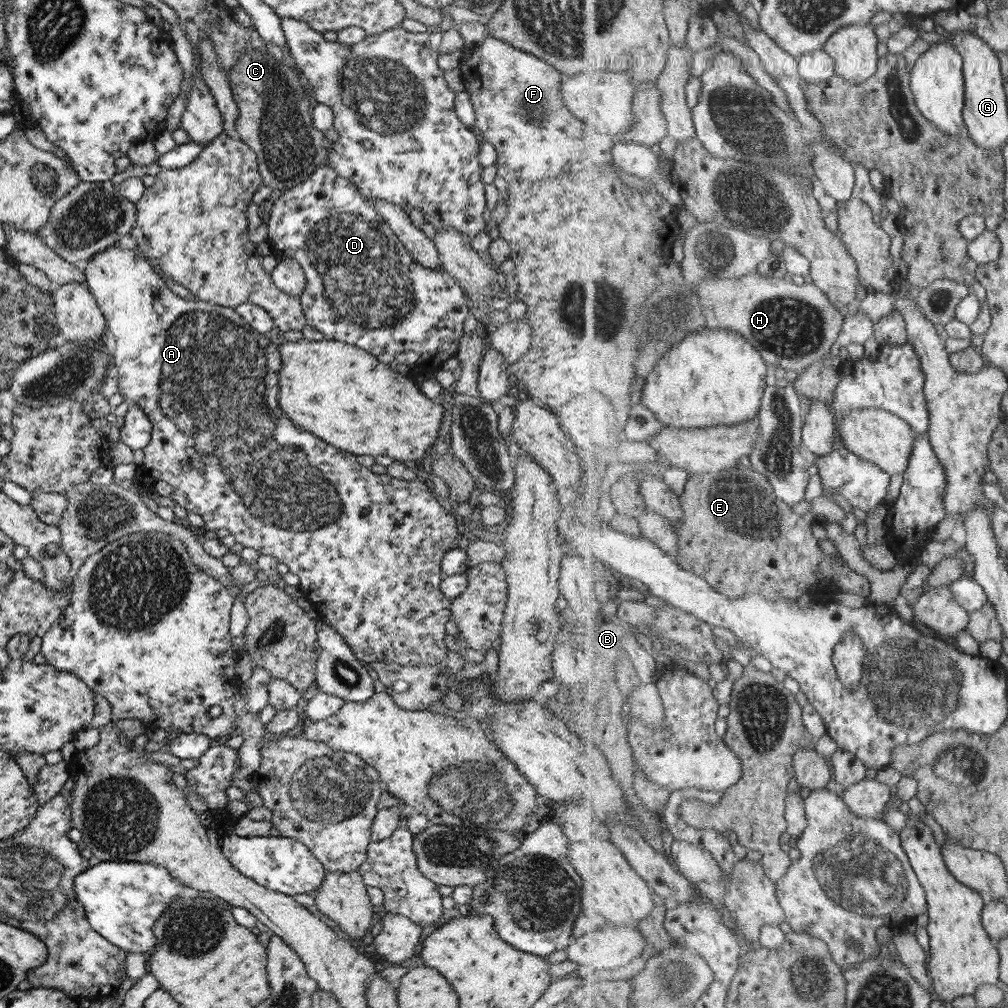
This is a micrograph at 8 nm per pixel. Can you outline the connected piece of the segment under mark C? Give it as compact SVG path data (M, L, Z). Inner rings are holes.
M249 49L236 58L226 76L237 108L237 138L255 154L257 172L263 185L272 190L291 189L309 177L318 166L326 164L327 151L334 143L326 140L324 134L311 125L309 113L314 103L299 70L293 70L285 61L273 59L267 51Z

